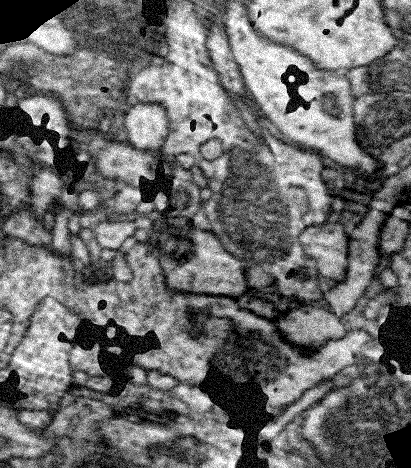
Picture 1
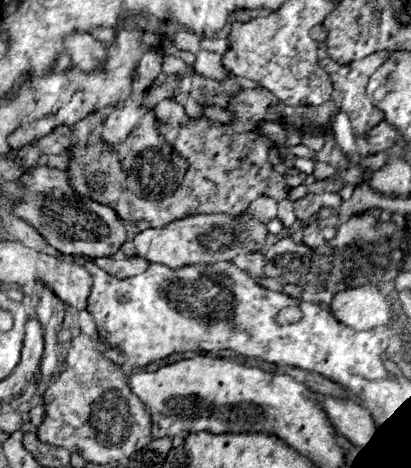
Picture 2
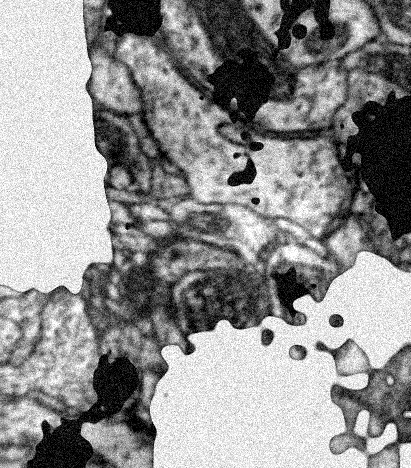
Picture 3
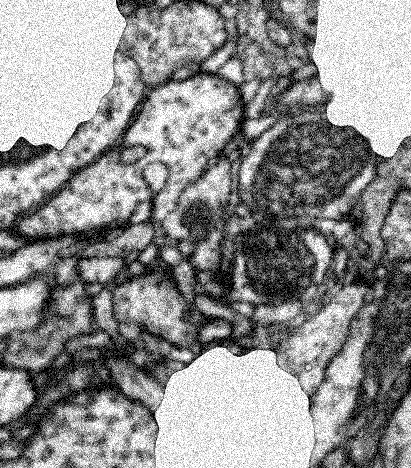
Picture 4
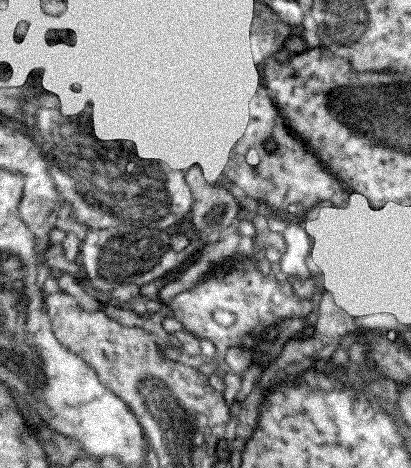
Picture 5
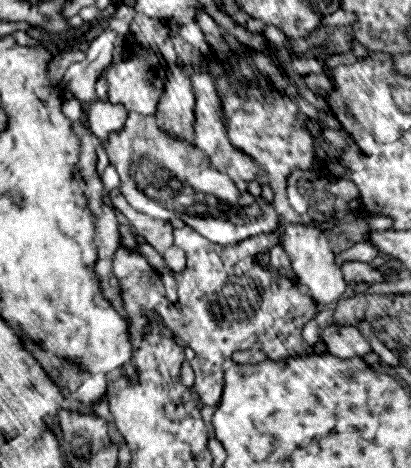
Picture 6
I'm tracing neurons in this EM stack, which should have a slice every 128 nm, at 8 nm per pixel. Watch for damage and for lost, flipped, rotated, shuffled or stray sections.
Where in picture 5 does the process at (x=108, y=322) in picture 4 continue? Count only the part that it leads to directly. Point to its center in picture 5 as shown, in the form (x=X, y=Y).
(x=303, y=289)

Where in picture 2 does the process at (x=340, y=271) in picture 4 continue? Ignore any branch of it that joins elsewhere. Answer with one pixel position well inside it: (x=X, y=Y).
(x=150, y=66)

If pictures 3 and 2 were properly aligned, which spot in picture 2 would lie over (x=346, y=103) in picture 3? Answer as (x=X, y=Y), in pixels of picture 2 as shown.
(x=137, y=415)

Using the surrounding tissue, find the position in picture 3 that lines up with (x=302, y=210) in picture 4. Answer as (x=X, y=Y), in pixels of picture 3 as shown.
(x=274, y=309)

